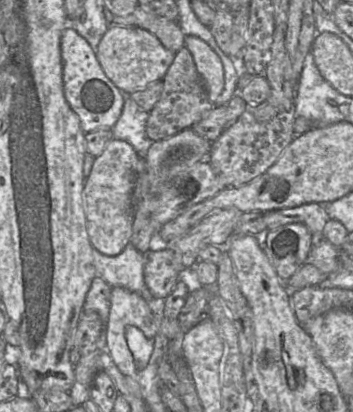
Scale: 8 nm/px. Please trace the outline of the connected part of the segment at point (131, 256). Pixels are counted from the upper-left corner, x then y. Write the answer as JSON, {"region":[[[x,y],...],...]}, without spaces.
{"region":[[[130,242],[116,256],[107,256],[96,248],[92,250],[96,275],[112,288],[122,287],[140,294],[150,305],[158,325],[164,317],[164,299],[154,297],[144,280],[145,254]]]}

